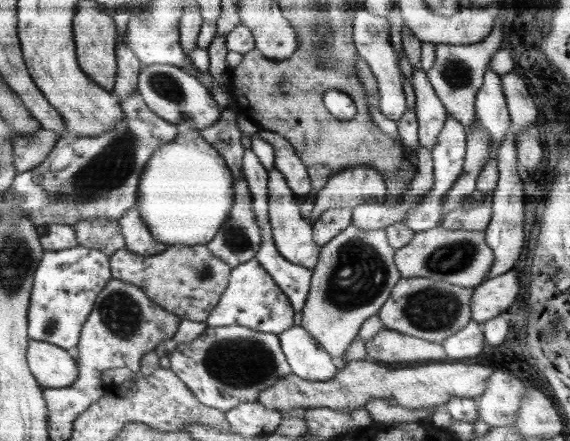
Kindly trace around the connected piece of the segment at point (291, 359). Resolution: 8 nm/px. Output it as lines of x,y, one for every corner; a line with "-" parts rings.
301,326
281,332
278,338
294,375
310,381
323,381
337,374
332,356

